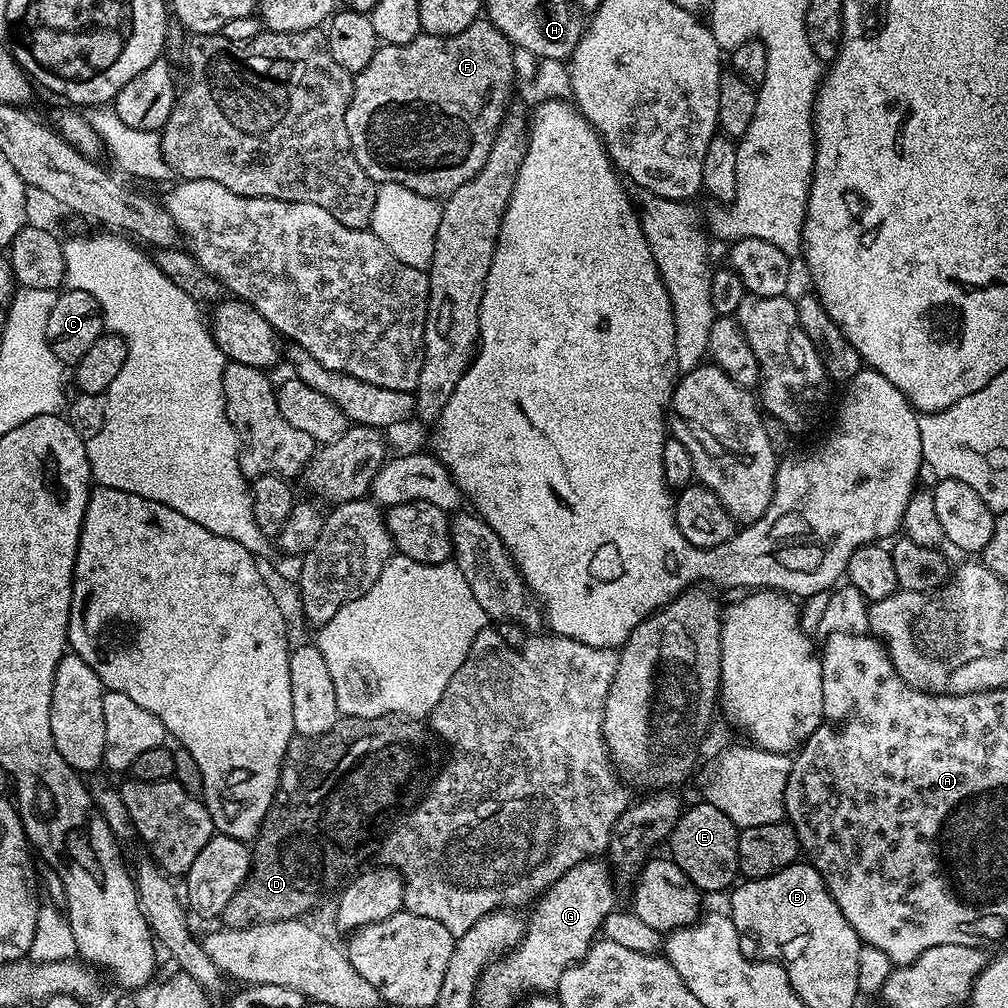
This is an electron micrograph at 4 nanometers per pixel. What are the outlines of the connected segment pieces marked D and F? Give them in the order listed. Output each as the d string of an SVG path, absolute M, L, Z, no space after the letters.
M397 712L374 718L341 716L326 734L293 735L286 746L272 804L250 848L248 876L220 913L219 923L231 929L307 917L324 888L351 866L356 851L371 838L376 823L403 798L404 792L419 793L429 783L428 736L430 732L423 719Z
M487 18L475 20L473 24L466 26L466 30L462 30L462 34L449 36L421 34L405 44L381 43L376 49L374 58L366 62L363 70L355 73L350 106L346 110L346 130L350 134L352 152L358 158L358 166L362 166L368 177L380 184L401 184L418 194L433 198L447 198L451 192L458 190L458 186L470 182L470 178L474 178L474 174L482 170L486 158L490 158L490 148L494 146L494 138L510 108L508 103L512 100L512 84L517 83L513 47L514 45L502 34L502 30L495 28Z

